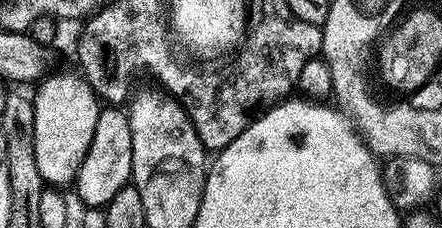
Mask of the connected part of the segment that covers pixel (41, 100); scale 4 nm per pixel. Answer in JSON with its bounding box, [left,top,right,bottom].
[34,72,100,185]

